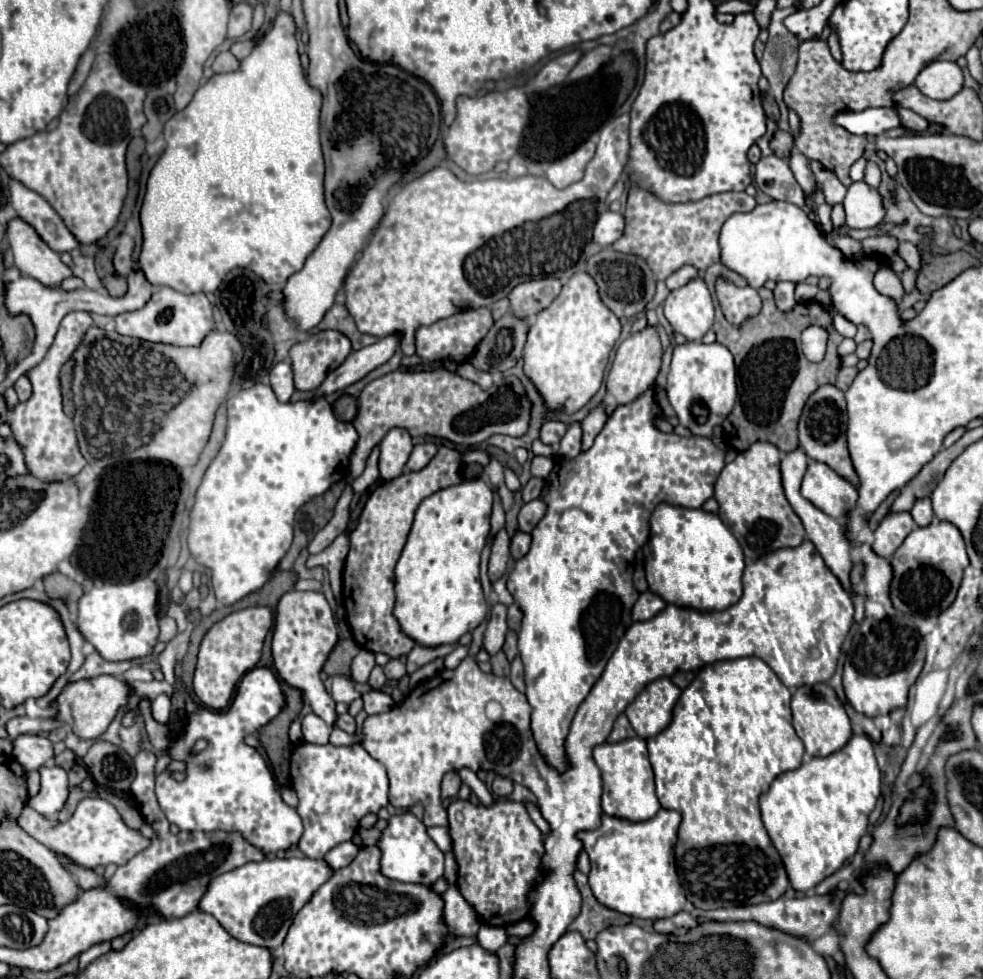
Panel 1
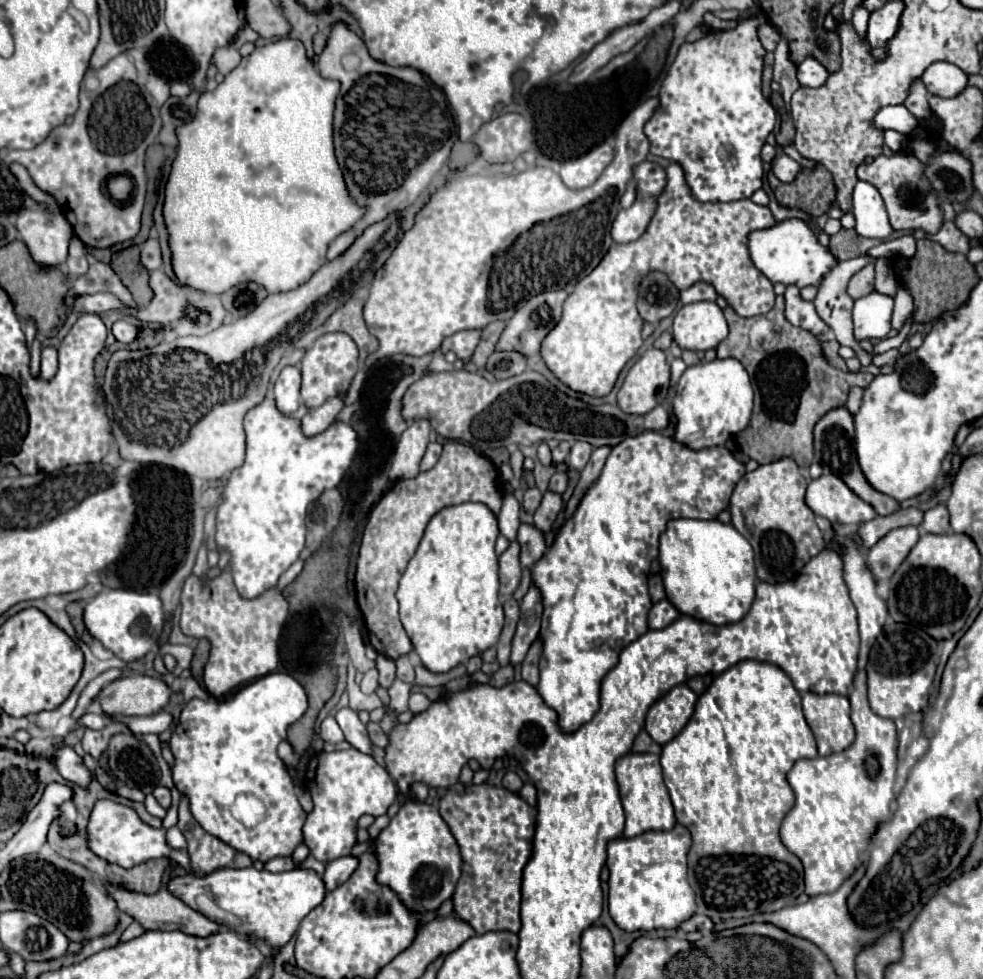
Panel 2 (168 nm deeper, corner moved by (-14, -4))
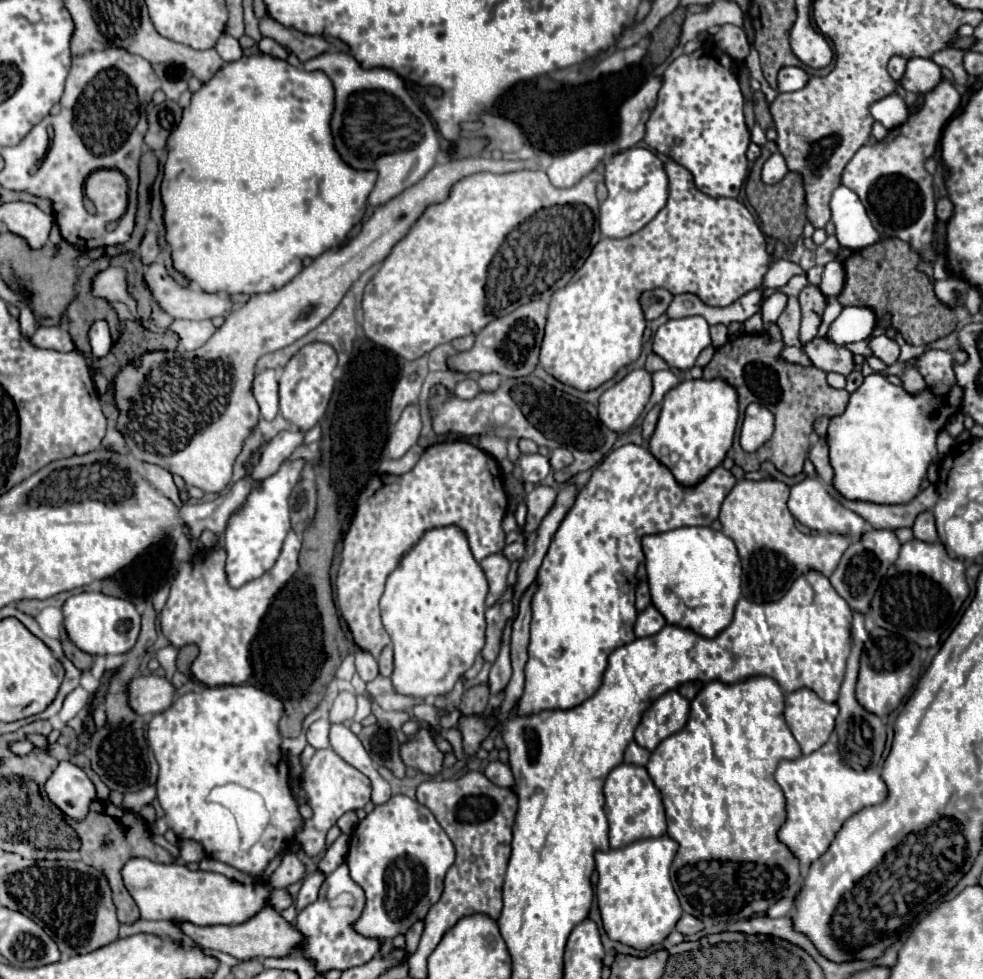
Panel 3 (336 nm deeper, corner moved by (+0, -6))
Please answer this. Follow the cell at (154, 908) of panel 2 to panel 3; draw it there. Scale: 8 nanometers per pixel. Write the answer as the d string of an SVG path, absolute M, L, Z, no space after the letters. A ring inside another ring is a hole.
M272 908L260 910L248 924L240 926L196 926L188 922L176 922L180 930L194 940L196 946L220 950L230 956L236 956L240 960L252 960L252 958L268 958L268 956L290 956L296 948L296 944L302 940L300 932L292 924L288 924L278 912L272 912Z

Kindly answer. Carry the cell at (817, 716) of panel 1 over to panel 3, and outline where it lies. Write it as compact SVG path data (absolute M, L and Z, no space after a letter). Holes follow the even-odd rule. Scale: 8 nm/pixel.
M800 688L786 694L786 724L798 740L802 754L818 750L830 738L838 706L820 700L812 690Z

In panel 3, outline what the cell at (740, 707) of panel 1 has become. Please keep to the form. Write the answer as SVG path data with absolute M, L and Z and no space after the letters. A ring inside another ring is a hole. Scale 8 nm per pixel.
M750 676L746 680L740 680L736 684L726 684L726 682L720 682L720 680L712 680L708 682L700 692L698 696L690 702L690 718L686 722L686 726L664 738L656 750L650 754L650 760L646 764L646 770L652 778L652 782L656 784L656 788L660 790L662 794L662 802L664 802L664 808L666 808L666 822L668 822L668 836L672 836L672 840L678 842L678 852L676 852L676 858L672 862L672 878L674 878L674 888L676 888L676 894L678 894L678 900L682 904L682 910L686 914L692 914L696 916L698 920L704 922L706 930L716 926L716 924L726 924L726 922L736 922L736 920L744 920L744 918L750 918L752 914L760 914L760 912L766 912L770 906L774 906L778 900L790 896L794 890L796 890L796 884L800 882L802 878L802 870L800 870L800 864L798 860L790 854L790 850L778 842L776 838L776 832L778 828L782 826L782 822L786 820L786 802L784 802L784 794L782 794L782 788L776 784L774 780L774 770L778 766L778 762L784 758L784 760L794 760L798 758L802 752L800 752L800 746L796 742L796 738L792 736L790 728L786 726L784 722L784 692L780 690L780 686L768 678L768 676Z

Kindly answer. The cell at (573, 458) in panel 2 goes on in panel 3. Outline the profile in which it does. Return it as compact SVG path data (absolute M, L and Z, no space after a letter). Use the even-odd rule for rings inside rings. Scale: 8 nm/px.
M558 448L558 450L552 450L550 452L550 464L552 464L552 470L562 470L566 468L568 464L572 464L572 452L568 448Z

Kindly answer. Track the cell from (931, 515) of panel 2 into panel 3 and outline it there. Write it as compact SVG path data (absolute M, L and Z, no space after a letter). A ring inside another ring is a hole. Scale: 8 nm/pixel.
M930 510L922 512L916 518L912 530L914 530L914 538L918 538L918 540L924 540L924 542L936 542L938 540L938 532L936 532L936 526L934 526L934 516L932 516Z

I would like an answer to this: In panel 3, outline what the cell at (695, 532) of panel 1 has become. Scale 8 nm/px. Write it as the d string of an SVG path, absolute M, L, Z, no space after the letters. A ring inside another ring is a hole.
M676 528L642 538L652 604L668 624L694 630L704 638L720 634L734 616L740 590L740 556L734 542L712 528Z

